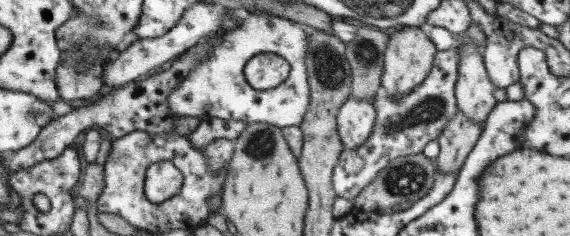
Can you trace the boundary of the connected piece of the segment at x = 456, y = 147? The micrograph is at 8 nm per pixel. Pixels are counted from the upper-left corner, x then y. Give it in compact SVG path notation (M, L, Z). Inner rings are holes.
M459 110L453 118L449 118L447 126L437 136L439 142L439 156L433 160L435 170L439 174L457 174L463 166L467 154L473 150L475 142L479 140L483 126L467 120Z

